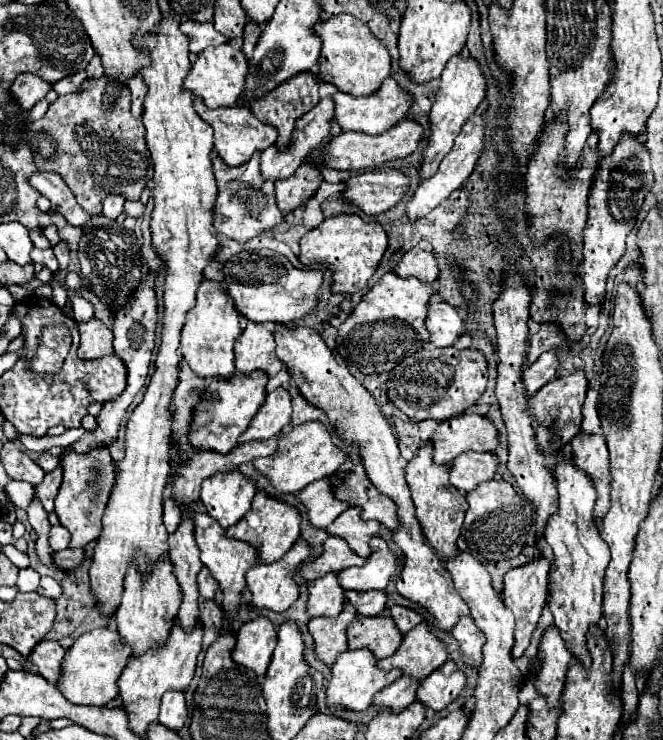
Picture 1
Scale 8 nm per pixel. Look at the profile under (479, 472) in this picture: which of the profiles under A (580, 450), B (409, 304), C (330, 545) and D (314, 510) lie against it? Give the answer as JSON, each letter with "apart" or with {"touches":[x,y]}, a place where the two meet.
{"A":"apart","B":"apart","C":"apart","D":"apart"}

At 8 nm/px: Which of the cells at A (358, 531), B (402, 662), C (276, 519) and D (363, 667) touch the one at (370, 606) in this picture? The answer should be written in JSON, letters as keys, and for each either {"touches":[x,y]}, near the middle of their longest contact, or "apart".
{"A":"apart","B":"apart","C":"apart","D":"apart"}

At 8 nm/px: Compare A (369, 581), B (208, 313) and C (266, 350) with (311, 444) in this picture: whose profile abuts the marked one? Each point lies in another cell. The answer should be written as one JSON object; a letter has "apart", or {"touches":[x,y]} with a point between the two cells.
{"A":"apart","B":"apart","C":"apart"}

